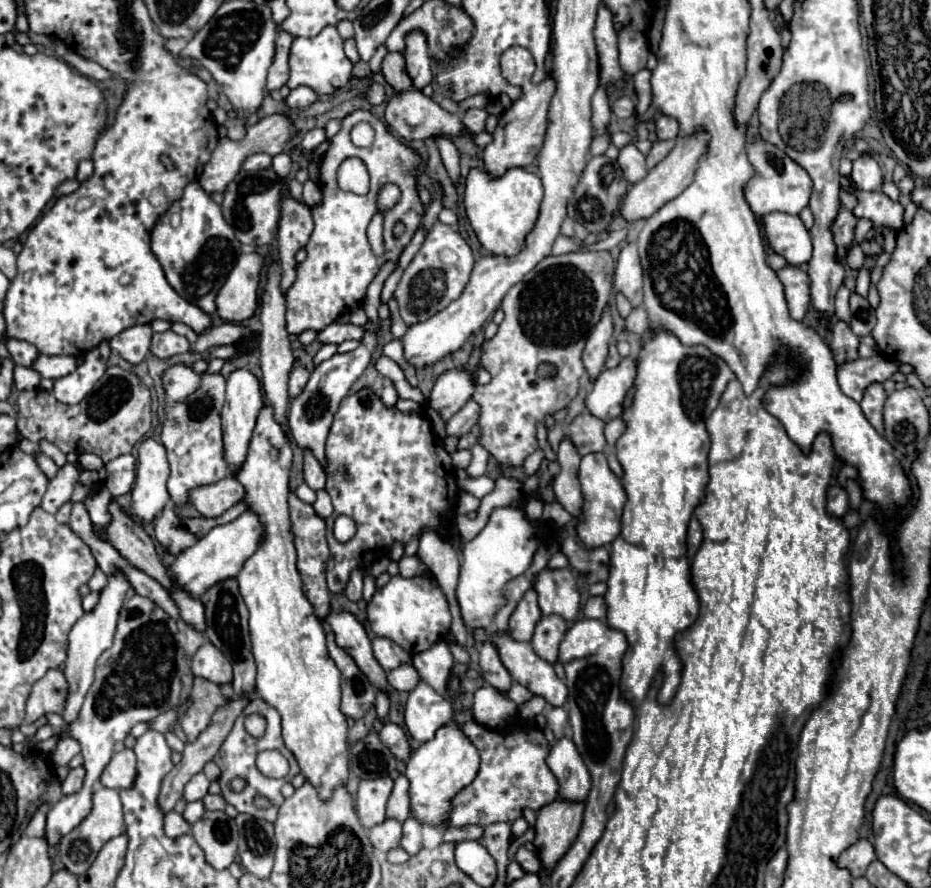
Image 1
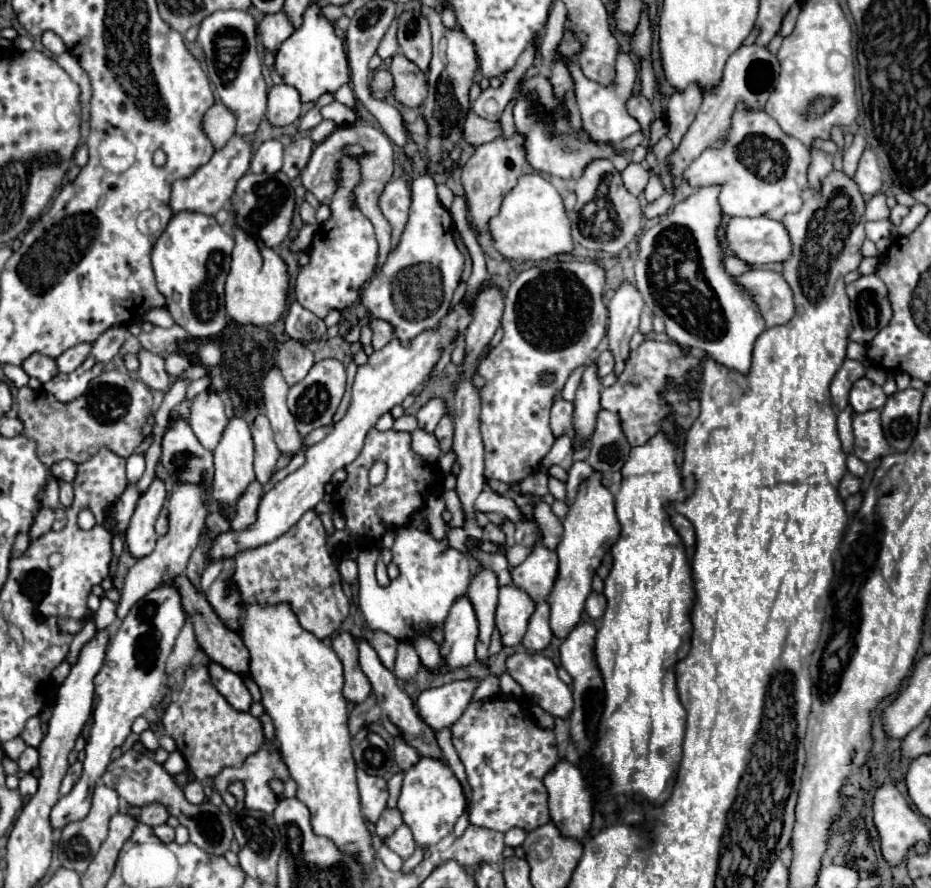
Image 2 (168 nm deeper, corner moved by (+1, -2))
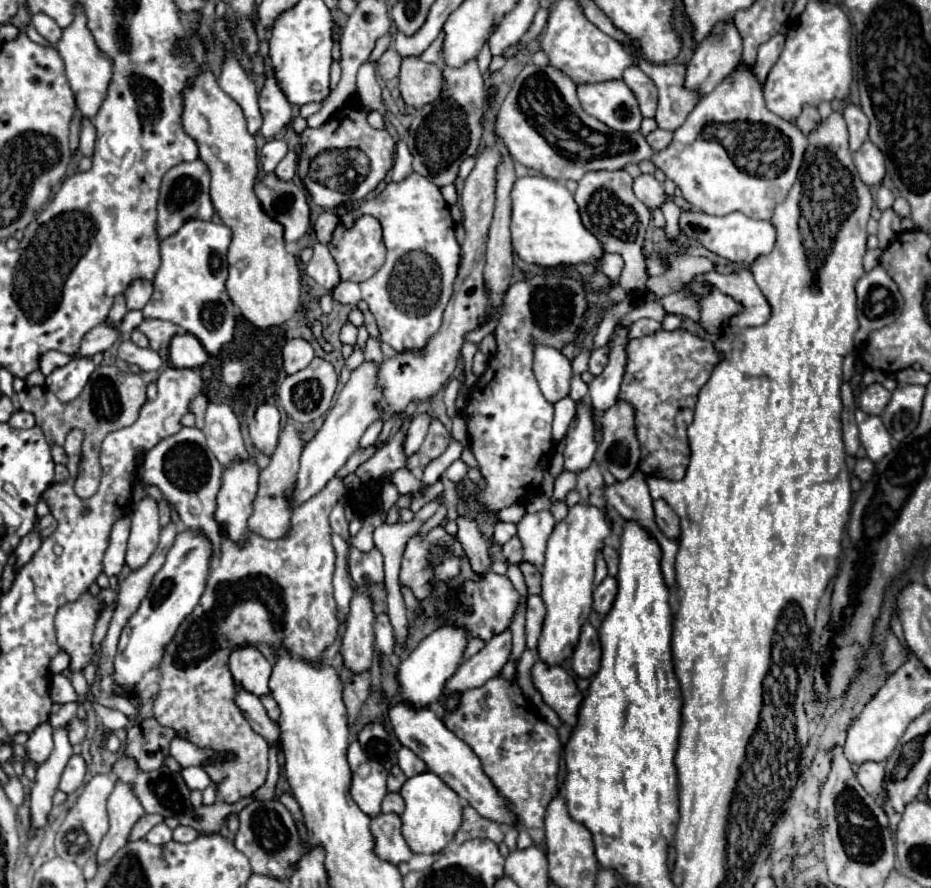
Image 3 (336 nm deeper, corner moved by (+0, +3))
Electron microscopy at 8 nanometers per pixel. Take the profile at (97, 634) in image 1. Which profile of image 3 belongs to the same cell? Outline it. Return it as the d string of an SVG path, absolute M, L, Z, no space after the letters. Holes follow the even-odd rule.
M65 726L55 730L53 740L55 740L55 748L51 756L45 760L45 764L37 768L37 778L31 788L31 826L33 828L43 828L47 824L47 814L53 806L51 800L57 790L61 772L73 754Z

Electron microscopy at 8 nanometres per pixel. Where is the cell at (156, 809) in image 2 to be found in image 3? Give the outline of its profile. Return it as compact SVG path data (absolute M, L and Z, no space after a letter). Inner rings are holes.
M145 814L145 816L143 816L143 818L133 826L129 840L145 838L145 834L147 834L155 824L159 824L159 822L163 822L163 816L159 816L159 814Z

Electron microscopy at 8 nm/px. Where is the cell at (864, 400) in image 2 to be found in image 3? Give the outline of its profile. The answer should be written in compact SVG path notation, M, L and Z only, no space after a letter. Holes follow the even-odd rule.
M873 384L869 388L865 388L861 392L861 398L859 398L859 406L861 410L865 410L867 414L877 414L881 416L881 412L885 410L885 406L889 404L889 398L891 398L891 392L885 390L881 384Z

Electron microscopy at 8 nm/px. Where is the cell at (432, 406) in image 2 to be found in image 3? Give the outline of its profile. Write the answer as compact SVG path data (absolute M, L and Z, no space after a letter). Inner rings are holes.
M419 414L411 420L411 424L407 426L407 432L405 432L405 440L403 440L403 450L407 456L411 456L419 450L421 442L425 440L429 424L431 424L431 418L427 414Z

